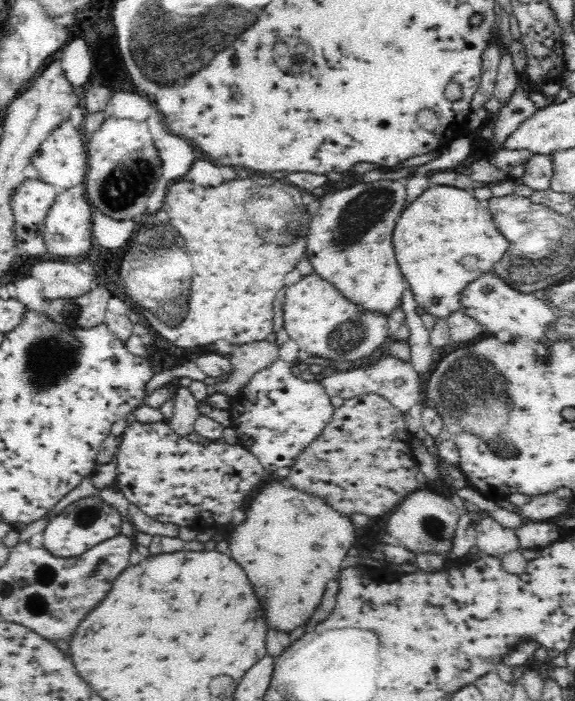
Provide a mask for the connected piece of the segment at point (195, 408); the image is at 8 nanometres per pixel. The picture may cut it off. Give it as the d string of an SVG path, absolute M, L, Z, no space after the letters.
M173 383L172 398L174 401L174 416L168 421L172 430L180 438L191 438L194 434L196 419L202 415L204 408L193 397L188 387Z

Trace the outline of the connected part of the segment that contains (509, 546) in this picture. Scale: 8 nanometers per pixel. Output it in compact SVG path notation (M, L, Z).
M480 516L476 520L474 537L471 541L481 554L499 557L506 552L519 549L519 540L514 529L500 525L494 518Z

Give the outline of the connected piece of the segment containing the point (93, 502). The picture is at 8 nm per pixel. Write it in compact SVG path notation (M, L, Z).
M99 496L82 498L78 503L68 506L66 510L58 512L56 516L42 523L36 528L38 541L49 551L58 557L74 557L84 554L98 546L100 542L114 538L122 533L125 527L125 518L114 506L103 502Z

